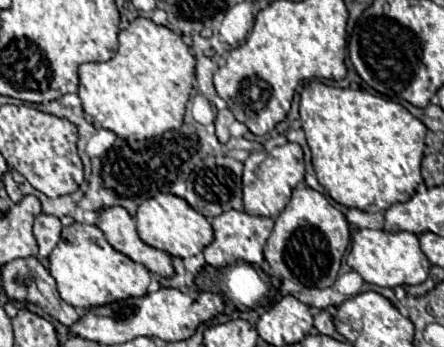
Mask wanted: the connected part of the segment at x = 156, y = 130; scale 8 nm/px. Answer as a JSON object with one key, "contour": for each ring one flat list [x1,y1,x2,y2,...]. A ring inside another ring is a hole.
{"contour":[[136,18,118,34,120,48,108,62,80,66,78,96,96,128,112,130,124,140,148,140,180,128,194,86,194,56,184,40,148,18]]}

